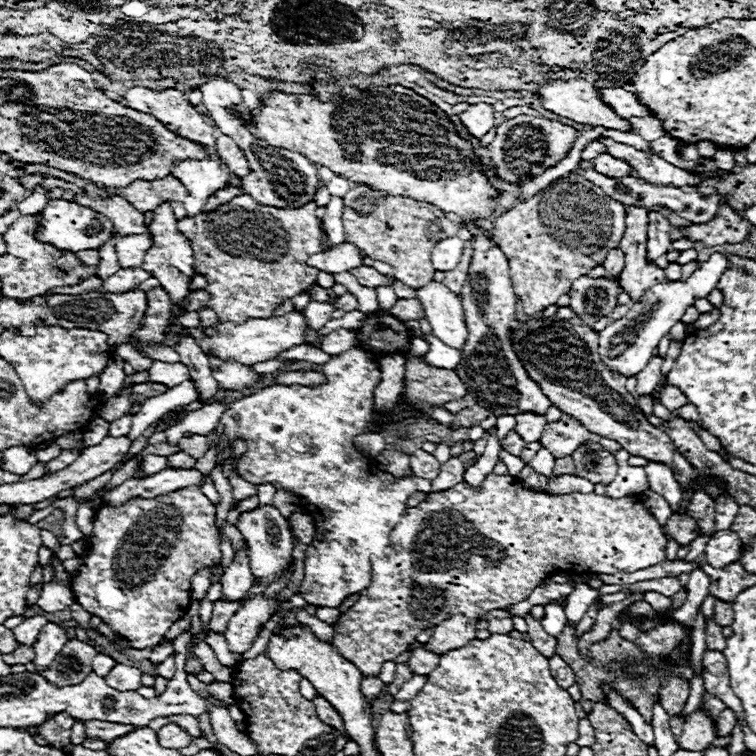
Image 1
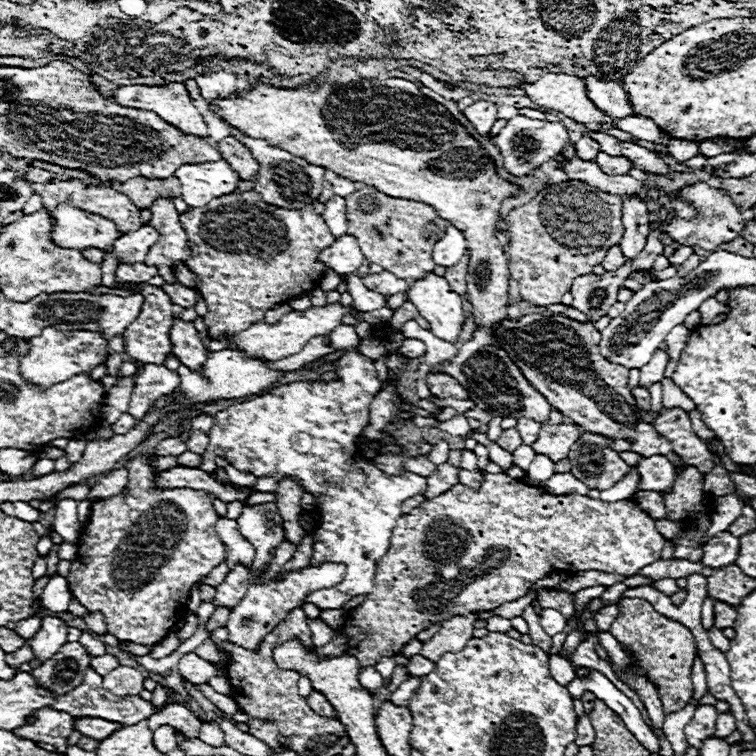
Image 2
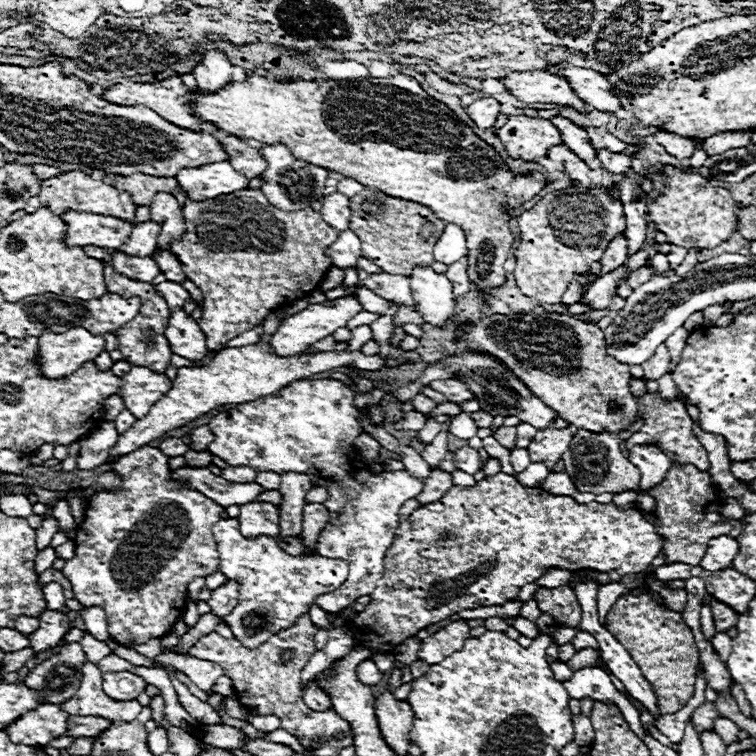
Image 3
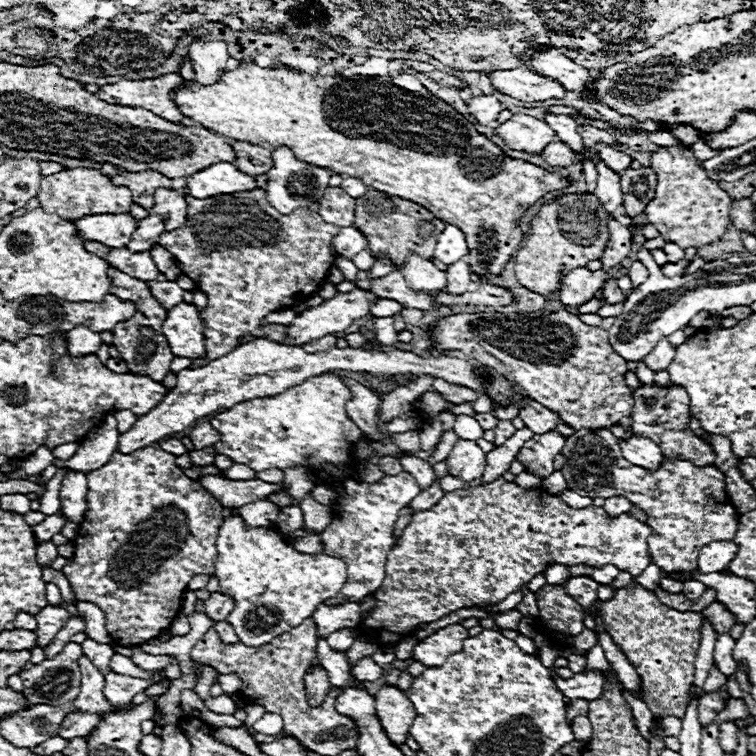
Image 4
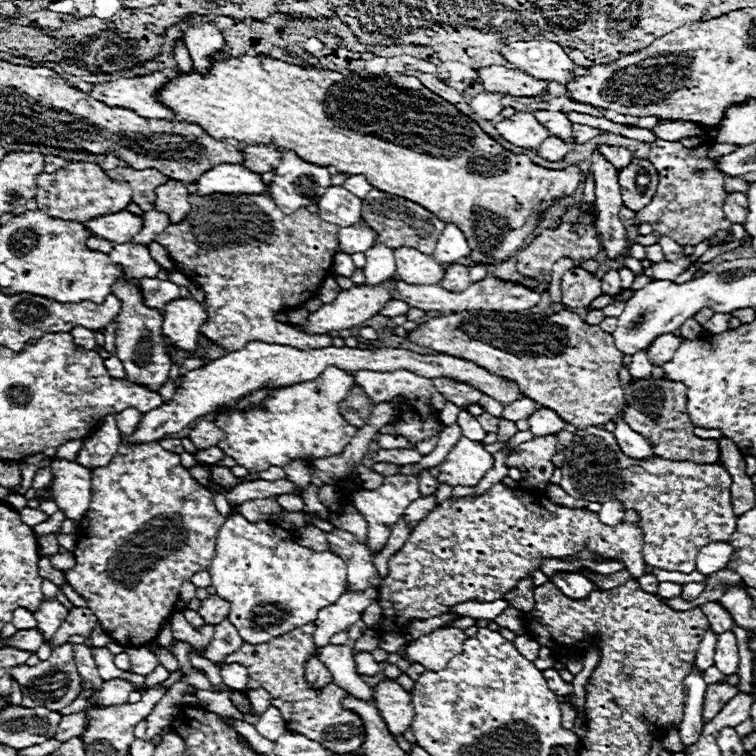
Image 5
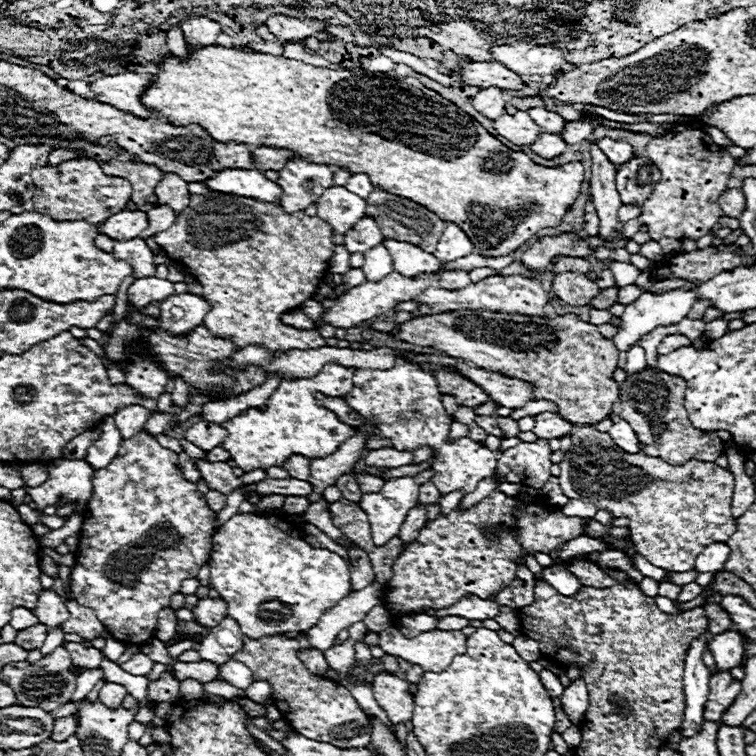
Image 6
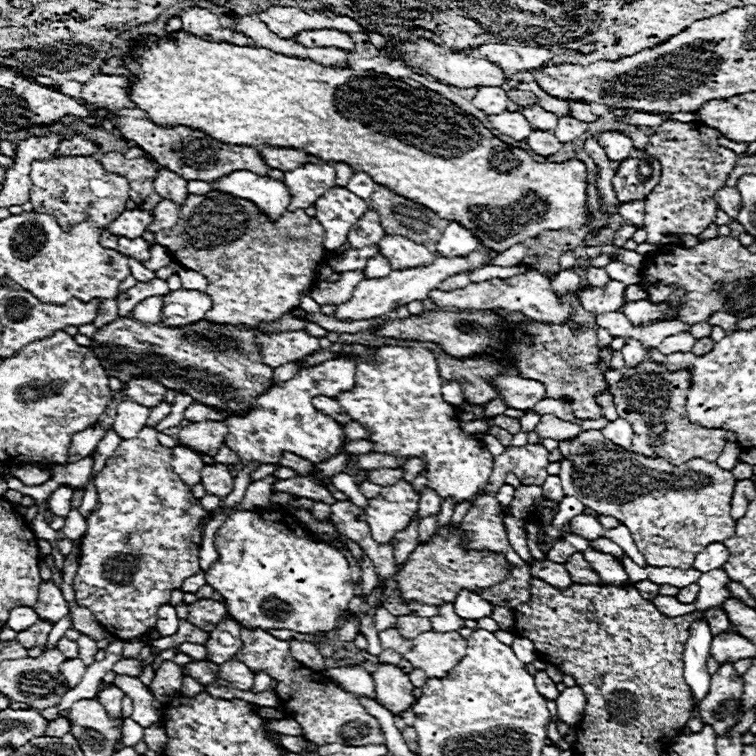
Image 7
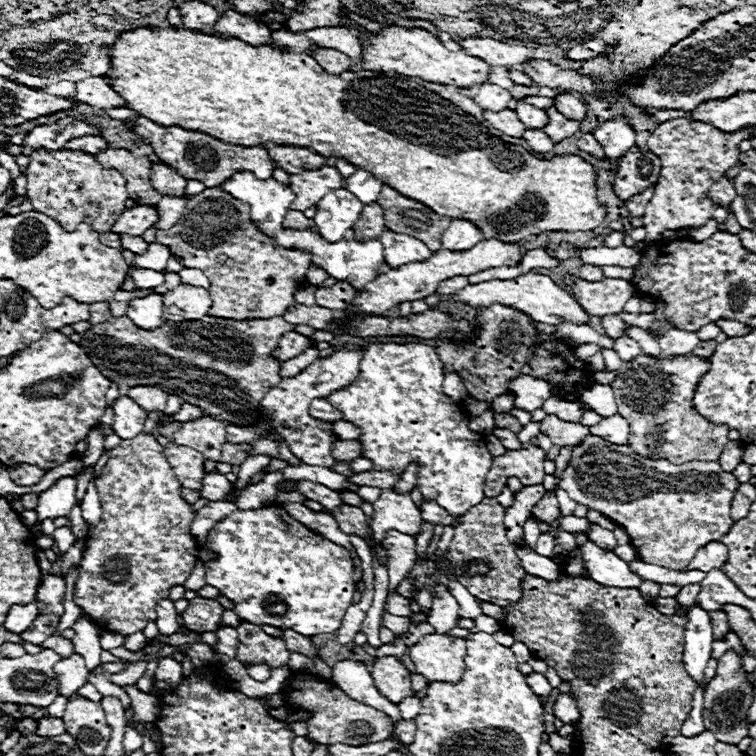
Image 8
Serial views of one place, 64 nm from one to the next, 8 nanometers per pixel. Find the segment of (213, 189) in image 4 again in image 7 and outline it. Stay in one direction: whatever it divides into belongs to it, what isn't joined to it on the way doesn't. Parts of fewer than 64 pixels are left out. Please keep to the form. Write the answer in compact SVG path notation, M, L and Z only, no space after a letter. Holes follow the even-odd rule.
M248 170L232 172L214 182L212 188L228 192L242 200L250 200L252 204L256 204L260 212L264 212L270 218L270 222L276 222L288 208L288 202L292 200L292 194L284 186L284 182L260 178L258 174Z

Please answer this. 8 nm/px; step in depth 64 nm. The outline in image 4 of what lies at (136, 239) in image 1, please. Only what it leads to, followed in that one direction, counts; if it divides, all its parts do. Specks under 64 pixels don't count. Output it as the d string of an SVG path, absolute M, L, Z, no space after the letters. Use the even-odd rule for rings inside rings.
M146 216L144 220L138 222L136 234L132 234L132 240L128 242L130 250L152 250L152 246L156 244L156 236L160 236L164 232L164 222L160 216Z

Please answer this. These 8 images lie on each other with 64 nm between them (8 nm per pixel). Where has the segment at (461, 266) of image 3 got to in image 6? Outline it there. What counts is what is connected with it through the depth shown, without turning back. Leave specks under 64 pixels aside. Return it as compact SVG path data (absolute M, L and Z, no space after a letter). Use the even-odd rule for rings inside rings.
M452 270L452 272L444 274L444 278L440 278L440 282L436 286L444 288L444 290L460 290L460 286L468 286L470 283L469 273L466 270Z

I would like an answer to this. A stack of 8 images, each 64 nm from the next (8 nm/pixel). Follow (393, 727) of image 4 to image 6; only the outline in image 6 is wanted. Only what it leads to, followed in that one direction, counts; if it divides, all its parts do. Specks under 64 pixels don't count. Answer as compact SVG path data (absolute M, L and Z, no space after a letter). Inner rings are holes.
M380 672L372 680L372 692L394 726L406 724L412 718L414 696L410 694L408 680L398 678L394 672Z

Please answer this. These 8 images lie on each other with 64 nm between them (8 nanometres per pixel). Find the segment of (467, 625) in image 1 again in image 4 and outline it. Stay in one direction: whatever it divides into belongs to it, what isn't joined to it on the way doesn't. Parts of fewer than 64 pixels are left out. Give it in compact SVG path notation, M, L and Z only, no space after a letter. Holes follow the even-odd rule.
M452 624L446 628L440 628L432 636L420 640L412 650L412 660L422 662L428 668L442 666L444 660L450 654L456 654L462 650L462 642L468 638L468 630L460 624Z

